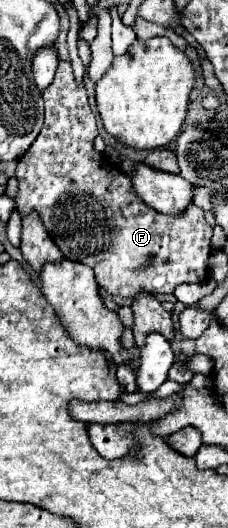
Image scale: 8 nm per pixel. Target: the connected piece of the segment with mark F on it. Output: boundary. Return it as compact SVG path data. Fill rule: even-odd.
M60 62L52 84L42 92L46 116L44 126L28 152L20 158L16 168L16 178L20 184L16 208L20 214L36 210L42 222L68 260L82 262L90 266L96 274L96 282L108 294L118 294L132 298L138 292L168 294L182 282L202 282L208 278L208 258L212 254L210 238L212 228L204 220L204 210L190 204L180 216L164 216L154 208L146 206L134 192L130 178L112 166L100 152L94 150L92 142L98 136L96 118L88 104L84 86L78 86L72 74L70 62Z

